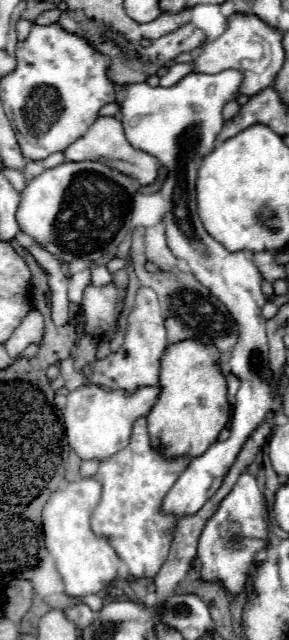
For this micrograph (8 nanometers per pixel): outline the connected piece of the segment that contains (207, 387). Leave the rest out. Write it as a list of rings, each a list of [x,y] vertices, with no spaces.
[[[178,340],[176,344],[168,344],[162,360],[160,360],[160,394],[156,404],[148,412],[148,432],[154,448],[160,448],[166,456],[200,456],[208,450],[210,444],[216,442],[220,430],[230,420],[230,404],[226,400],[226,378],[220,370],[220,352],[212,348],[212,344],[204,344],[200,340]]]

